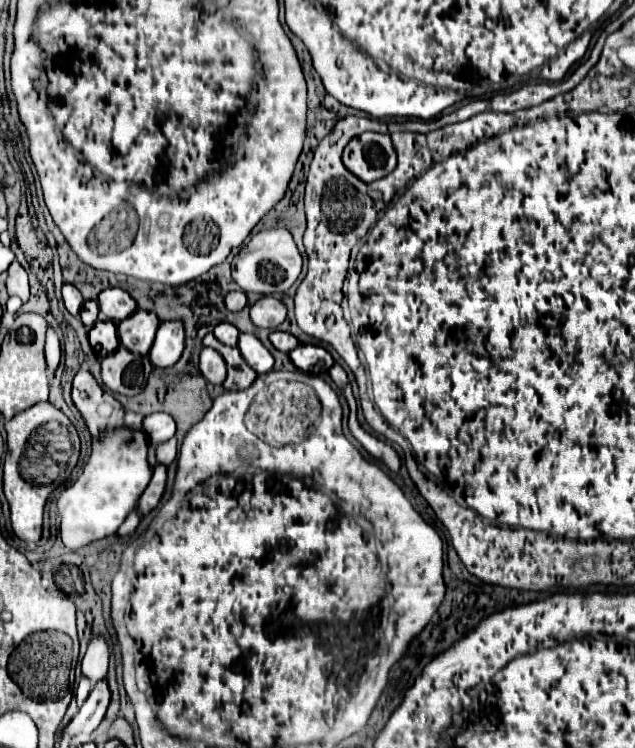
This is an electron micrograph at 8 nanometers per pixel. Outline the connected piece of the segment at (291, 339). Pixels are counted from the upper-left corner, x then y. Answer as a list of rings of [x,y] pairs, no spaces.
[[[281,330],[271,332],[269,340],[271,340],[271,344],[273,344],[279,352],[285,352],[285,354],[299,346],[299,340],[297,340],[293,334],[289,334],[289,332],[281,332]]]

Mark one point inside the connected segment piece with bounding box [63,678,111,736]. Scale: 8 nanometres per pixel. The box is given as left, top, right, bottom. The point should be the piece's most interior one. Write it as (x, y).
(92, 712)

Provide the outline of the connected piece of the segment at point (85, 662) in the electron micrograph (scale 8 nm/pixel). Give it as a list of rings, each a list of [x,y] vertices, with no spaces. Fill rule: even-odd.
[[[95,634],[95,636],[89,640],[87,652],[85,652],[83,660],[81,660],[81,672],[83,672],[85,676],[89,676],[91,686],[107,674],[109,658],[111,658],[109,636],[107,636],[107,634]]]

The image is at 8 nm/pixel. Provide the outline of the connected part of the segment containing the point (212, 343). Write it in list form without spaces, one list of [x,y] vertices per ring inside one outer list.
[[[207,334],[203,339],[203,345],[215,348],[227,364],[227,378],[223,382],[225,390],[245,390],[253,384],[253,380],[257,378],[257,372],[245,362],[239,348],[231,348],[231,346],[221,344],[214,334]]]

